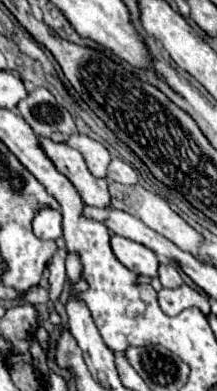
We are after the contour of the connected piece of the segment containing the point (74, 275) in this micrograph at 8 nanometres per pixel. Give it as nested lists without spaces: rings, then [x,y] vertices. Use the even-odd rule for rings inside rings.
[[[73,253],[67,255],[67,277],[69,277],[69,283],[75,283],[81,279],[81,263]]]

